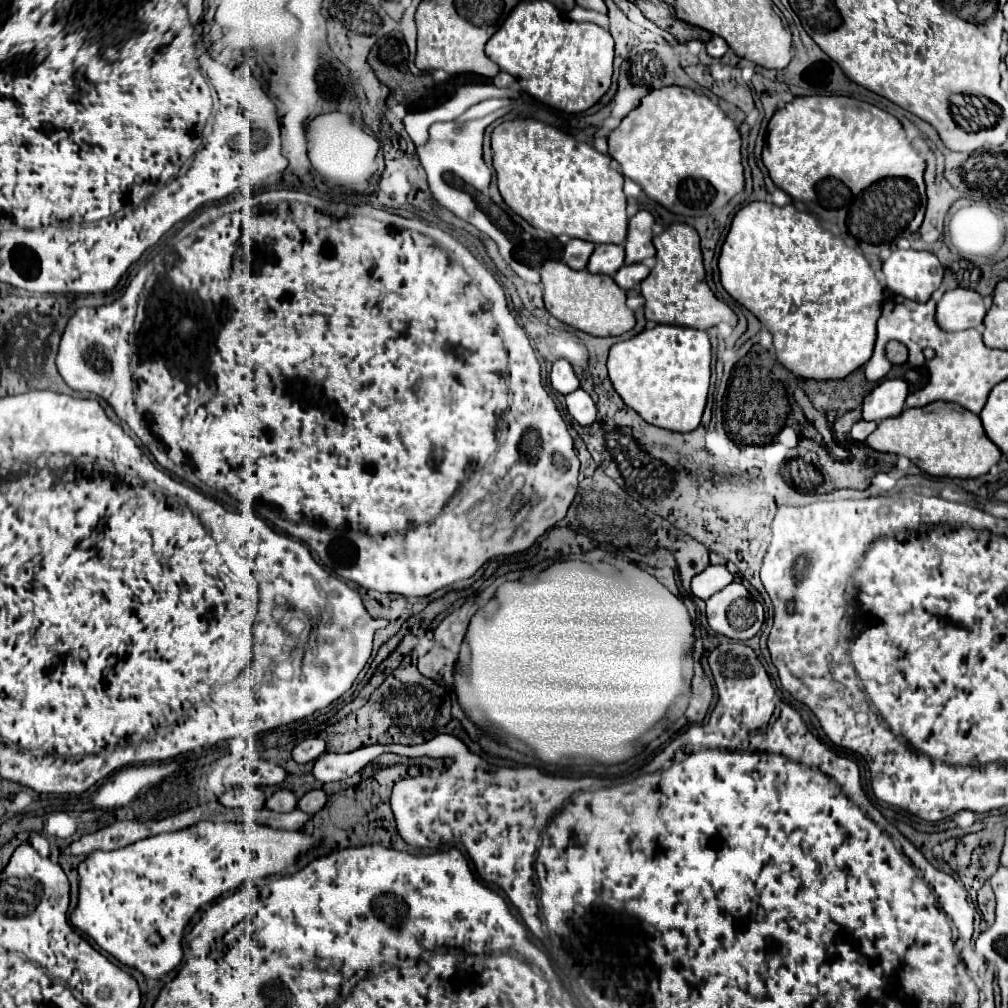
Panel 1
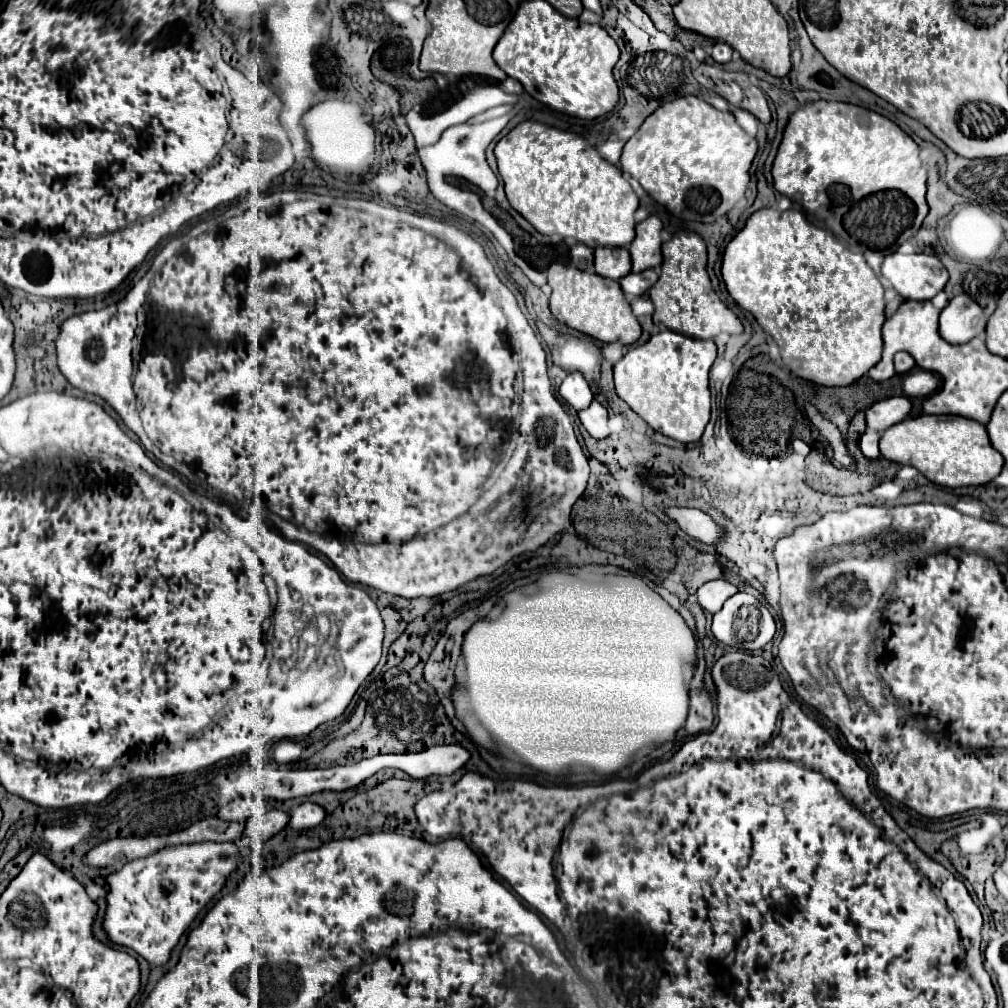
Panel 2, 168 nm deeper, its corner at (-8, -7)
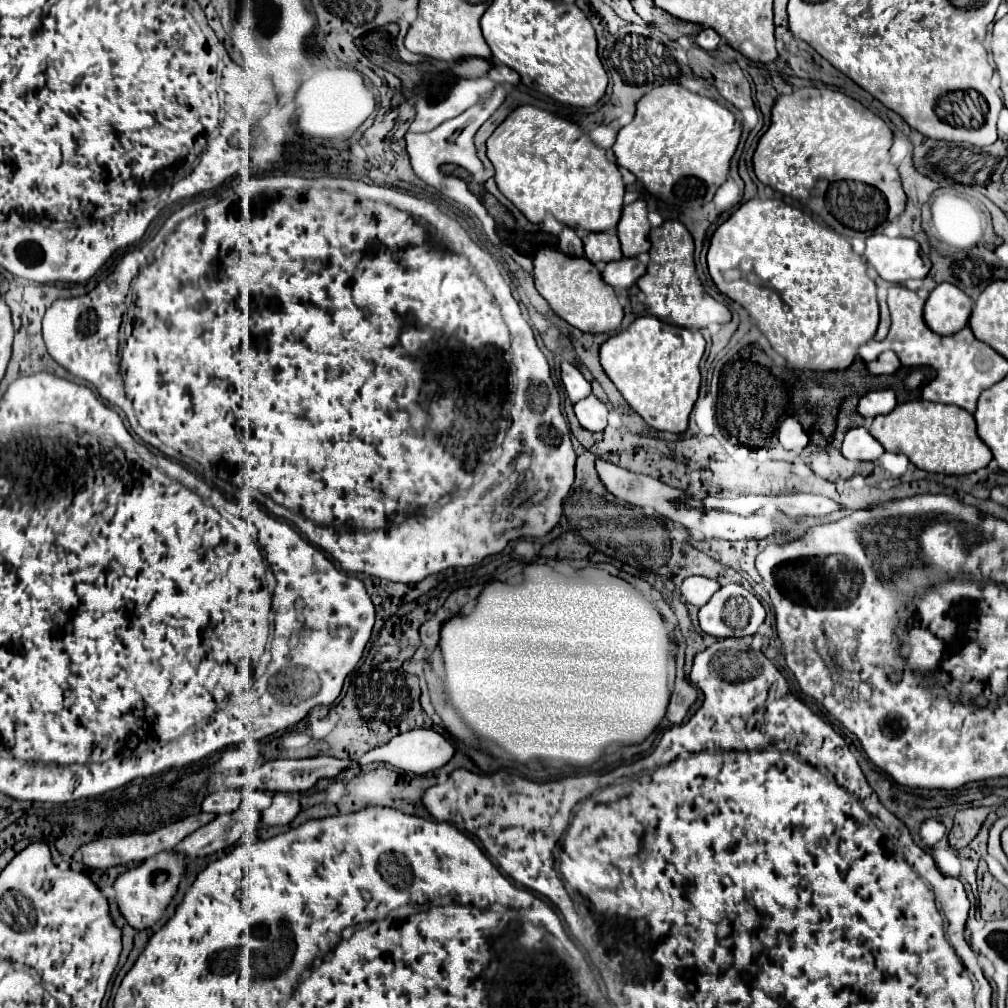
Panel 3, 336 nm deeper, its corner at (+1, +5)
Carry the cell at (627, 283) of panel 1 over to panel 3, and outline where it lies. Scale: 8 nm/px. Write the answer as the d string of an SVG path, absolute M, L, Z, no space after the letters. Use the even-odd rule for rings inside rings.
M622 257L618 261L610 261L602 269L602 279L614 289L630 289L642 275L646 273L646 265L638 257Z

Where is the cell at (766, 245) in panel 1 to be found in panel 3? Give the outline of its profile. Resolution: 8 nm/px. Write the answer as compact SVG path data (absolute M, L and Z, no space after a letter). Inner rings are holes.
M750 199L746 201L744 205L740 205L738 211L734 211L730 215L728 221L724 221L712 235L710 239L710 249L708 249L708 255L706 255L706 261L708 261L708 273L714 281L714 285L718 287L718 291L726 297L730 297L732 301L736 301L738 305L742 305L748 315L756 321L758 329L766 335L766 339L770 341L772 349L782 355L788 365L792 369L810 369L810 371L840 371L840 369L848 369L856 357L856 349L860 345L864 345L866 341L870 341L876 333L876 327L880 320L880 310L878 303L878 294L880 291L886 291L888 288L895 284L902 283L890 283L886 279L882 279L878 275L878 271L866 261L864 257L864 251L866 251L866 239L860 239L860 237L854 237L854 239L846 239L818 223L812 221L810 214L806 213L799 206L792 207L792 205L786 205L782 199Z

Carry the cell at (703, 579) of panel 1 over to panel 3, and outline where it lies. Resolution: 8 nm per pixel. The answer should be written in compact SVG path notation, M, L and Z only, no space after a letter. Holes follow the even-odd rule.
M688 577L684 579L684 583L680 585L680 593L684 597L686 603L694 605L694 607L702 607L710 601L710 597L720 589L718 581L714 579L706 579L706 577Z

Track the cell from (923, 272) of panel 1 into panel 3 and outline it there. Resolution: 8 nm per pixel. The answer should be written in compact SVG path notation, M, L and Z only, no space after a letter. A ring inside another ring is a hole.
M882 233L872 235L866 239L864 257L878 275L890 283L924 279L930 271L930 259L920 251L914 239L890 239Z

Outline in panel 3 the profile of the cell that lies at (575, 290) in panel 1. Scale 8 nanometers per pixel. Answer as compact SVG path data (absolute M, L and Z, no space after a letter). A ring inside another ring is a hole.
M544 247L534 257L534 283L554 313L584 333L610 333L622 323L624 311L614 289L602 281L598 265L586 257L568 257L556 249Z

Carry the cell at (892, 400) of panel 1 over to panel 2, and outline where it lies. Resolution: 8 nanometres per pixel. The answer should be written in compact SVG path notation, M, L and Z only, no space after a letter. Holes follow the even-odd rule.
M903 395L887 397L867 409L867 427L885 431L895 423L901 423L911 411L911 401Z

